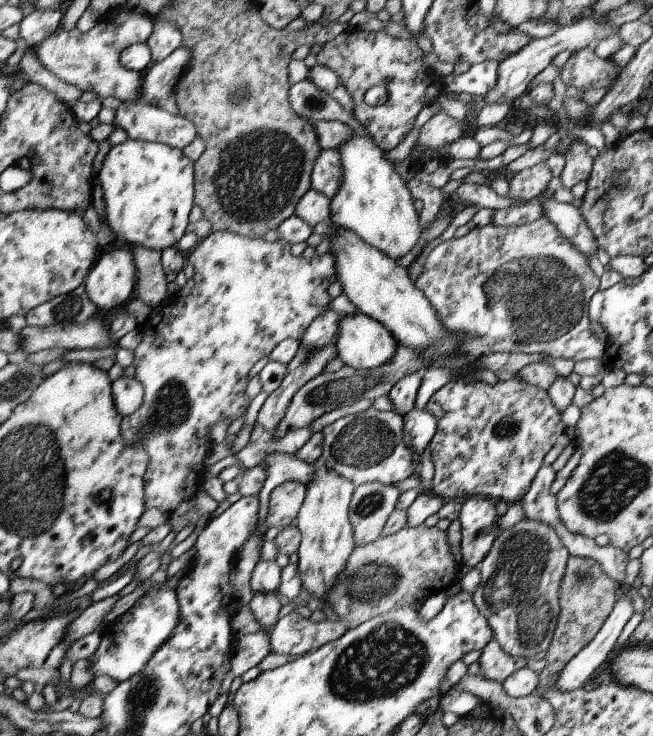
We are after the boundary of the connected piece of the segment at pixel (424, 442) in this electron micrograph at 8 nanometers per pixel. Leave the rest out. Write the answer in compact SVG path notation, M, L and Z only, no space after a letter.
M413 406L413 410L403 416L403 440L415 456L423 454L435 432L437 418L429 410L419 410L419 406Z

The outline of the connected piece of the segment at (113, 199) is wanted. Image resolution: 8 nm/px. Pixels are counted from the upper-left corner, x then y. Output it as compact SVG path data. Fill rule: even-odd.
M129 140L113 146L101 170L97 172L103 204L105 204L105 222L117 240L123 240L133 246L143 246L149 250L165 250L183 238L185 226L189 224L189 214L193 210L195 196L195 170L193 162L187 160L181 150Z

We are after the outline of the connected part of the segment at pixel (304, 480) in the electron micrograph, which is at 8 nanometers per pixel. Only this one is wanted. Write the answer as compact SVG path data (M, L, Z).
M271 454L267 456L261 466L265 468L267 480L259 492L259 510L257 510L257 532L259 532L259 546L263 546L263 536L267 532L265 526L265 518L267 518L267 510L269 510L269 494L273 488L277 488L279 484L285 482L299 482L299 484L309 484L313 482L313 474L315 474L315 466L301 462L289 454Z

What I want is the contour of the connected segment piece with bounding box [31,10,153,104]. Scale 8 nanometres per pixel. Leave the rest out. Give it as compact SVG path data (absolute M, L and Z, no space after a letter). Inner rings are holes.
M109 10L105 12L97 24L81 34L77 28L71 32L63 32L61 28L51 34L47 40L43 40L39 46L31 48L37 62L55 74L59 80L77 86L83 94L85 92L95 92L99 96L99 102L107 96L115 96L121 102L133 104L141 96L141 80L143 76L133 70L125 70L119 64L121 52L125 50L125 44L131 42L147 42L153 32L153 18L141 16L135 12L119 12L119 10Z

